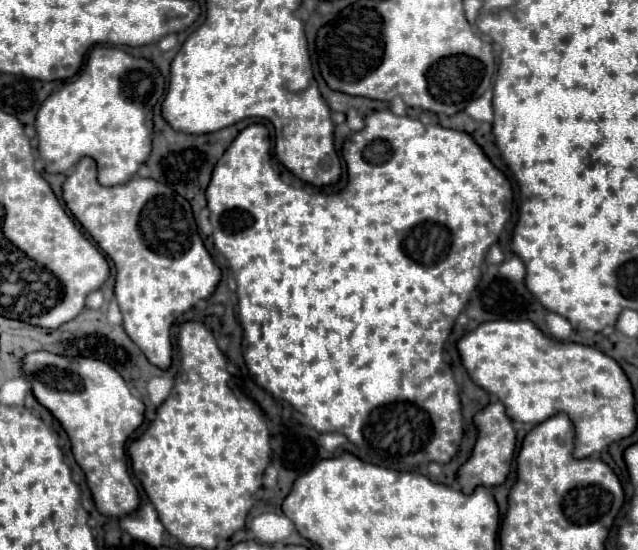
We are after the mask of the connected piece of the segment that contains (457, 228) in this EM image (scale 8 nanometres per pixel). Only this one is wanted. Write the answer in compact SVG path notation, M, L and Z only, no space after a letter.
M379 110L365 118L365 128L351 134L345 144L345 162L347 162L347 184L341 192L321 194L307 192L303 188L295 188L283 184L279 174L271 168L271 140L269 132L263 124L251 124L237 134L225 154L215 164L211 182L207 186L207 206L209 220L213 224L213 242L215 248L229 260L231 272L237 280L237 296L239 296L239 322L243 326L243 358L253 382L267 392L271 392L277 400L287 402L297 414L299 422L315 428L321 434L339 432L347 436L351 444L361 450L373 452L373 462L393 470L409 470L427 462L449 462L461 444L461 402L457 398L457 384L453 374L446 366L443 368L443 344L459 316L465 308L469 294L479 282L481 264L485 254L493 242L497 242L503 222L511 214L513 190L509 180L499 172L483 154L483 150L473 142L473 138L465 132L457 132L451 128L443 128L439 124L421 124L409 116L395 116L391 110Z

